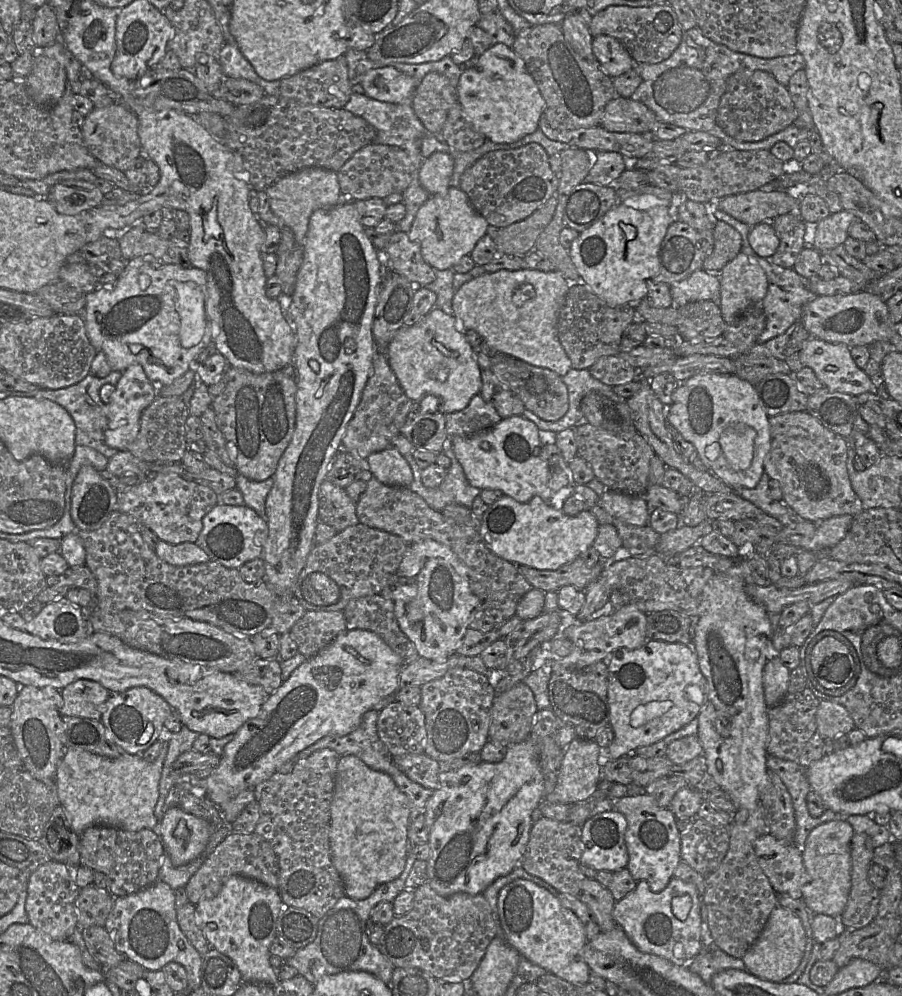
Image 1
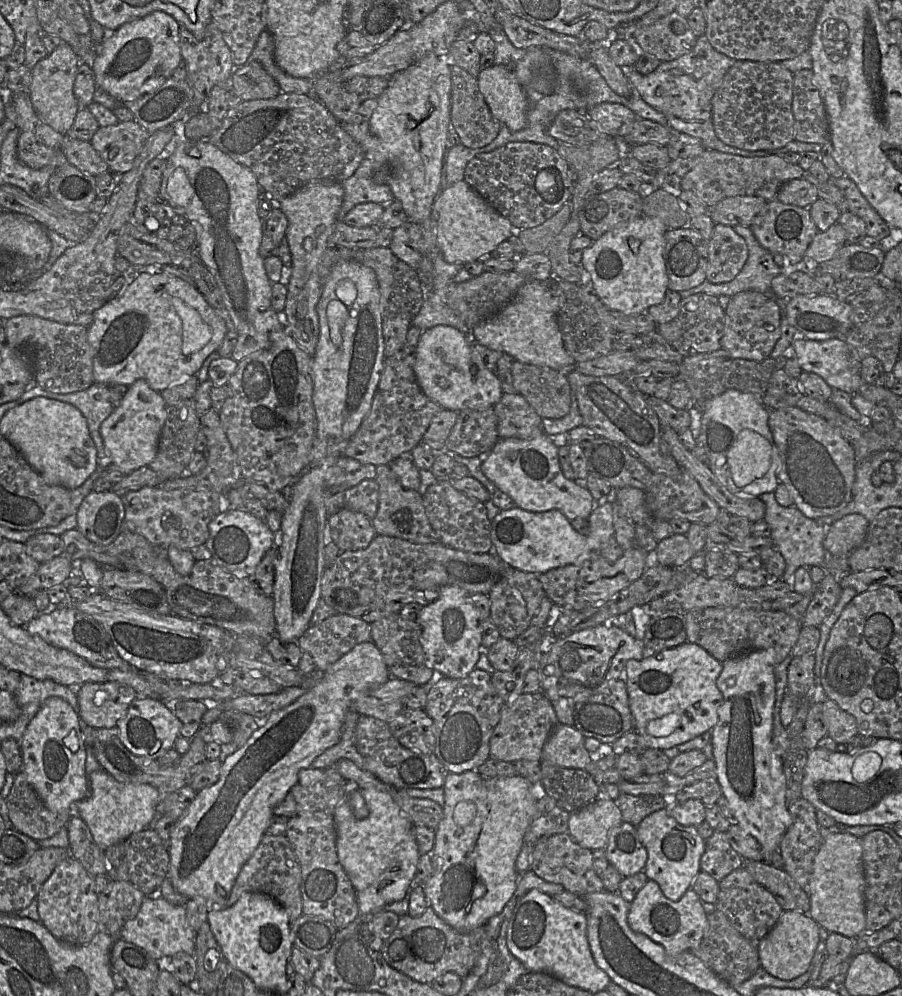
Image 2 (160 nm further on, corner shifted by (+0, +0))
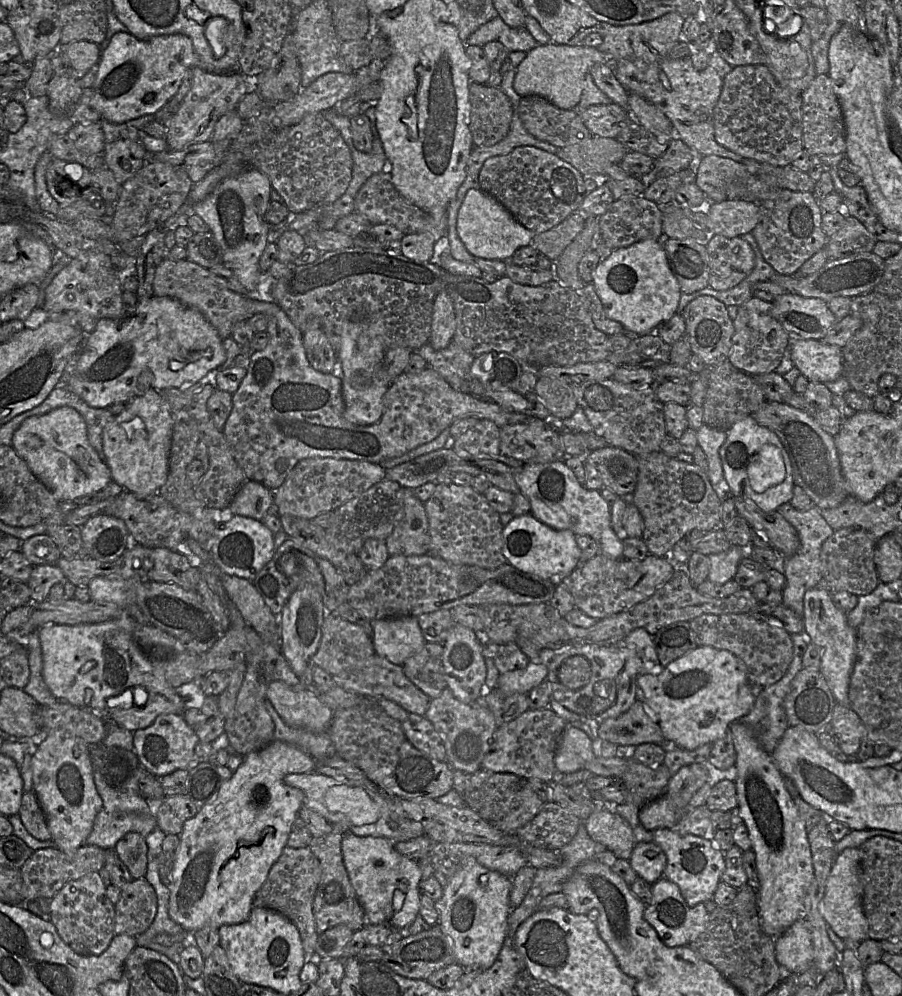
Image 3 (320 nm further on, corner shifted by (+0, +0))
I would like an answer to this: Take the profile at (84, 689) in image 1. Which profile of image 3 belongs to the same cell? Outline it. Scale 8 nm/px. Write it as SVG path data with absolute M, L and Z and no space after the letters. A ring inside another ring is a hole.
M142 685L129 688L133 695L131 705L126 709L110 709L107 704L107 713L118 726L132 732L147 728L161 714L182 713L185 708L185 699L172 701L159 694L156 696L147 692Z

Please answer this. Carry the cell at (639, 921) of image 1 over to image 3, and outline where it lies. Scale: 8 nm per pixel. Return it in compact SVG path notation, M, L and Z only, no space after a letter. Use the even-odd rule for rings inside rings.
M664 877L652 884L652 900L644 910L644 919L655 929L664 945L688 946L705 931L709 916L703 903L689 907L679 887Z

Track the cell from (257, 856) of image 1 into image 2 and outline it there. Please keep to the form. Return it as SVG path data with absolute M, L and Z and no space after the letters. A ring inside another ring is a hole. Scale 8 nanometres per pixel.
M266 833L252 856L242 866L226 906L232 906L246 892L262 893L280 903L292 922L303 914L301 880L300 863L289 840L284 835Z

